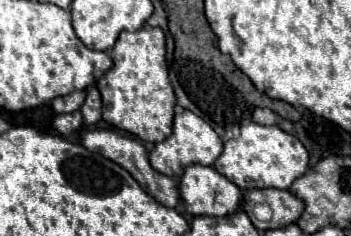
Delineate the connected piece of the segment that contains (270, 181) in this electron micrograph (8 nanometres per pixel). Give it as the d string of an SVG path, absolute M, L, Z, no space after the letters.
M253 121L241 127L239 137L229 139L225 143L223 153L215 161L215 169L221 175L225 175L231 183L235 183L239 189L255 189L255 187L289 189L291 183L307 171L307 165L309 165L309 153L297 137L285 133L277 125L267 127Z

